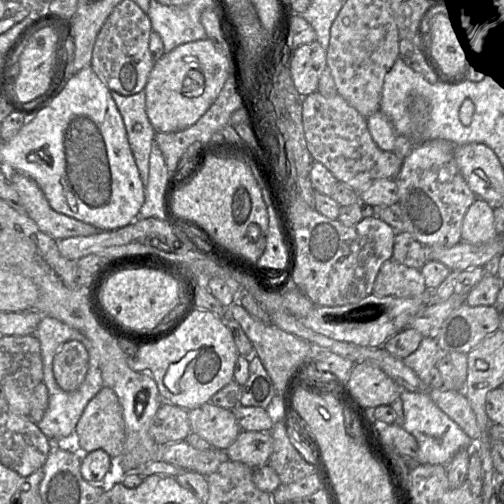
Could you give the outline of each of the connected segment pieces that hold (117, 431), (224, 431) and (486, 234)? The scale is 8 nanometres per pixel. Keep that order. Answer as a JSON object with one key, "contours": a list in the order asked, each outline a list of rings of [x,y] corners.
{"contours":[[[[104,386],[88,402],[74,432],[78,435],[80,447],[86,452],[102,449],[111,458],[121,454],[125,442],[125,424],[122,407],[112,389]]],[[[207,402],[187,411],[191,432],[210,443],[212,448],[226,450],[242,431],[232,409]]],[[[476,199],[464,216],[462,241],[470,244],[484,244],[498,235],[494,225],[494,208],[485,200]]]]}

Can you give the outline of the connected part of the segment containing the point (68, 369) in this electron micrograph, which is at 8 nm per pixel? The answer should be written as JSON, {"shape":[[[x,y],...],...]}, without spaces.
{"shape":[[[77,340],[63,343],[53,358],[53,375],[59,387],[67,392],[76,390],[88,371],[89,355]]]}

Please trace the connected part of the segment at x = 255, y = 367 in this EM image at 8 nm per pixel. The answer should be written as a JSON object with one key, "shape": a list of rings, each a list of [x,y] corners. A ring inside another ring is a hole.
{"shape":[[[256,356],[249,362],[249,378],[241,386],[239,404],[267,409],[275,396],[274,384],[261,360]]]}

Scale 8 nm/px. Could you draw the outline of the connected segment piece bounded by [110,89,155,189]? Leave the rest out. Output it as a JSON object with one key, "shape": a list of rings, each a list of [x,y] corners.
{"shape":[[[145,90],[131,96],[123,96],[115,91],[110,91],[110,94],[122,116],[140,179],[146,189],[155,130],[146,114]]]}

